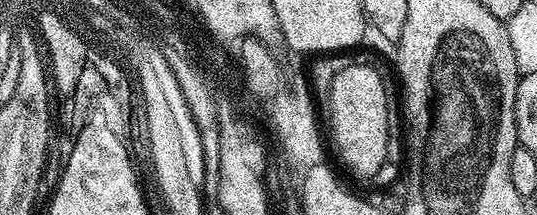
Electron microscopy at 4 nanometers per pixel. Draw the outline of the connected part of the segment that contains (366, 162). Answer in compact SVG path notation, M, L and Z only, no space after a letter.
M352 62L336 74L330 87L330 132L342 164L354 176L369 181L380 170L388 146L386 80L370 64Z

